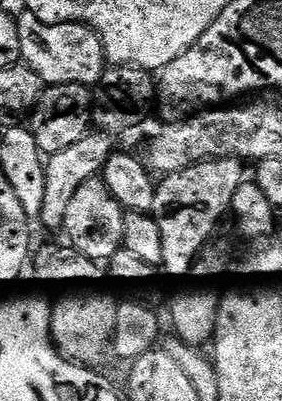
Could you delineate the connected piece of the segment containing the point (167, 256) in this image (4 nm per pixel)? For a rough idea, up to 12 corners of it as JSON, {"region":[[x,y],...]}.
{"region":[[235,157],[162,175],[161,270],[190,275],[245,181]]}

